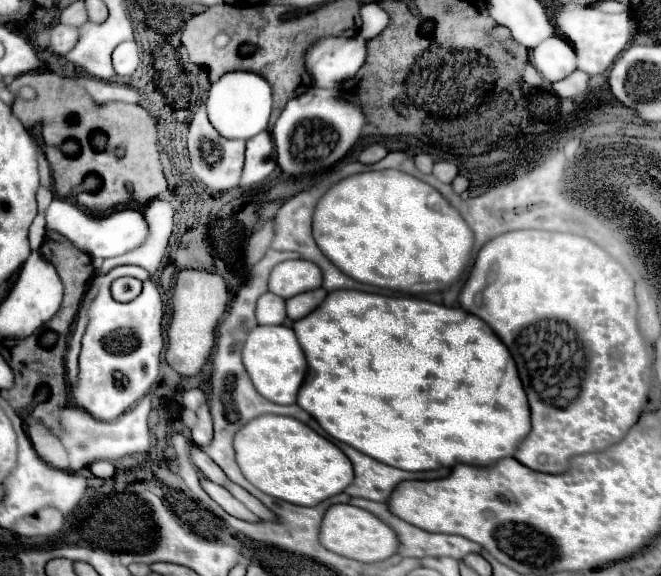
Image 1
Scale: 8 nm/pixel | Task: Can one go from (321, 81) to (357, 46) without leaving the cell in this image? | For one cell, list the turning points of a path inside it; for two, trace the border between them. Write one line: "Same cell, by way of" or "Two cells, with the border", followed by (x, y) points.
Same cell, by way of (339, 62)

